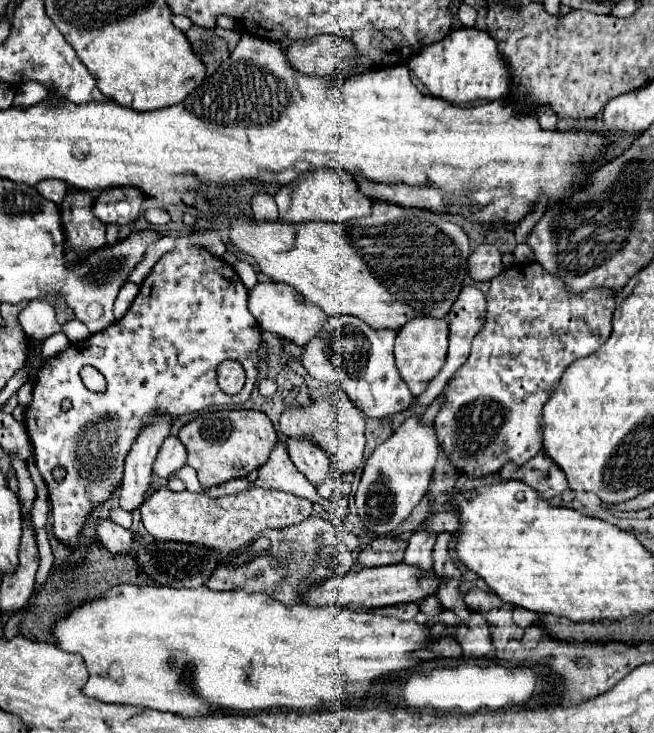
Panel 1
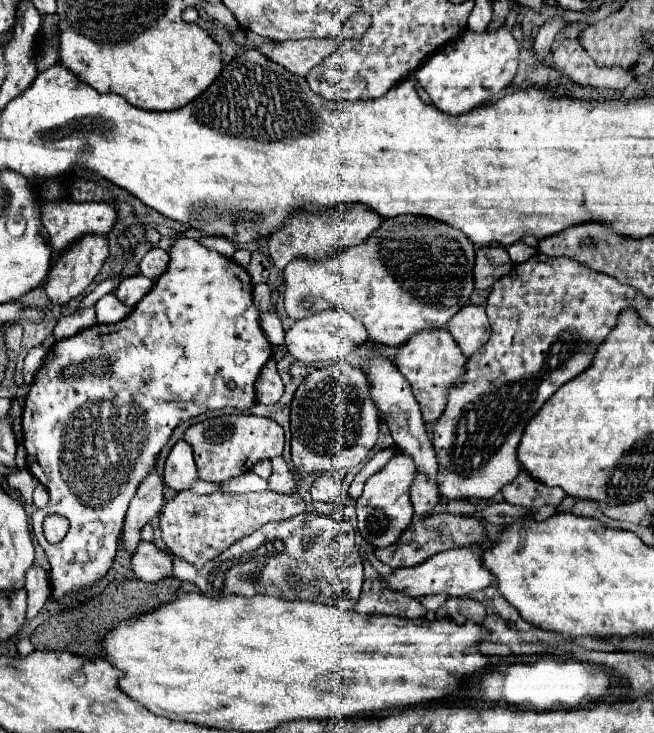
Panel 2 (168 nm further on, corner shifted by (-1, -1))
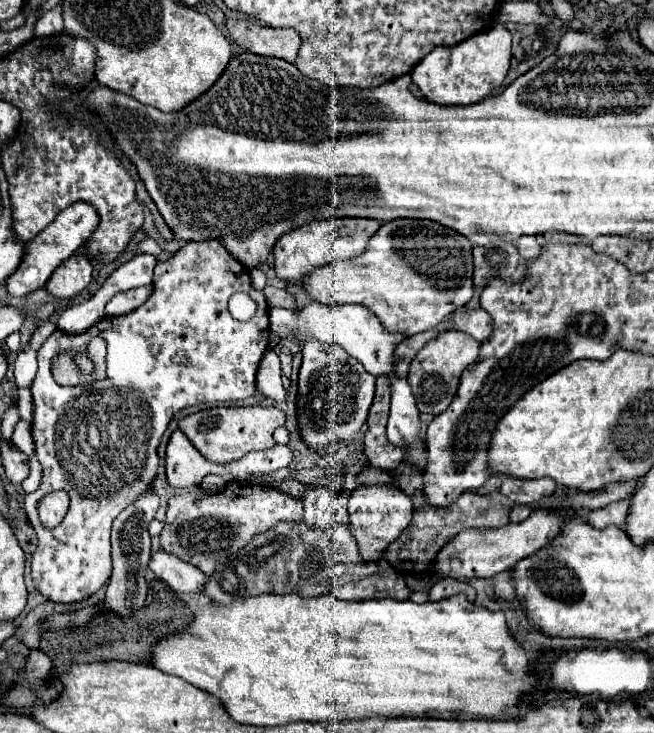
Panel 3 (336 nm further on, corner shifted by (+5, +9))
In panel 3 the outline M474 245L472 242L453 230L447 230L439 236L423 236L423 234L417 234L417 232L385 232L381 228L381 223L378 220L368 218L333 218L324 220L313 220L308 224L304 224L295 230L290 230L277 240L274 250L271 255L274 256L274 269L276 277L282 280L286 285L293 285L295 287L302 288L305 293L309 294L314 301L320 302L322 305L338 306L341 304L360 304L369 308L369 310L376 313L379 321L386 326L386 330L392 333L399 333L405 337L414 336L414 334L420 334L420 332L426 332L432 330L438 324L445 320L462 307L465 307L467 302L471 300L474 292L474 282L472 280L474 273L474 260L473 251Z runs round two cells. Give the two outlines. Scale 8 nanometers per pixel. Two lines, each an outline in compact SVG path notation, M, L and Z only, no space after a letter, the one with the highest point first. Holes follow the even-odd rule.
M333 218L313 220L290 230L277 240L271 255L274 256L276 277L286 285L302 287L308 274L321 266L350 258L361 257L368 250L369 239L378 232L381 223L368 218Z
M380 228L369 239L368 250L361 257L350 258L317 268L305 278L302 290L322 305L360 304L376 313L386 330L405 337L432 330L471 300L474 292L472 242L453 230L439 236L423 236L417 232L385 232Z

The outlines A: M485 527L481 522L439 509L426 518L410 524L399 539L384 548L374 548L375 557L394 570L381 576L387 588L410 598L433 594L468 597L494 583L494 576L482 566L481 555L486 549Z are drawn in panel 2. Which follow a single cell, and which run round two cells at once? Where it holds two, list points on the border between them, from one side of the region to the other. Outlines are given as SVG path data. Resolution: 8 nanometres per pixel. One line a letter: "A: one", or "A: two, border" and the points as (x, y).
A: two, border (482, 543), (453, 547), (437, 552), (420, 563), (394, 569)

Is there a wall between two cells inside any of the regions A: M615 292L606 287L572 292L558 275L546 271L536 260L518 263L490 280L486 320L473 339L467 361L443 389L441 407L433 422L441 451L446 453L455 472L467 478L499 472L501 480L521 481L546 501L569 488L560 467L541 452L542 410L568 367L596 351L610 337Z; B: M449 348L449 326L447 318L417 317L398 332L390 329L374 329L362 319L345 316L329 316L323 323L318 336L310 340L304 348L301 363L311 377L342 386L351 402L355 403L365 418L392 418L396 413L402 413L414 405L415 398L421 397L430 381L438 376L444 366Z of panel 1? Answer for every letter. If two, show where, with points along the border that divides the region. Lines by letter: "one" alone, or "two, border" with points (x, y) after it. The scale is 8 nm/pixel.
A: two, border (540, 452), (520, 465), (513, 461), (508, 461), (498, 471)
B: two, border (397, 332), (392, 352), (394, 364), (398, 374), (415, 397)

